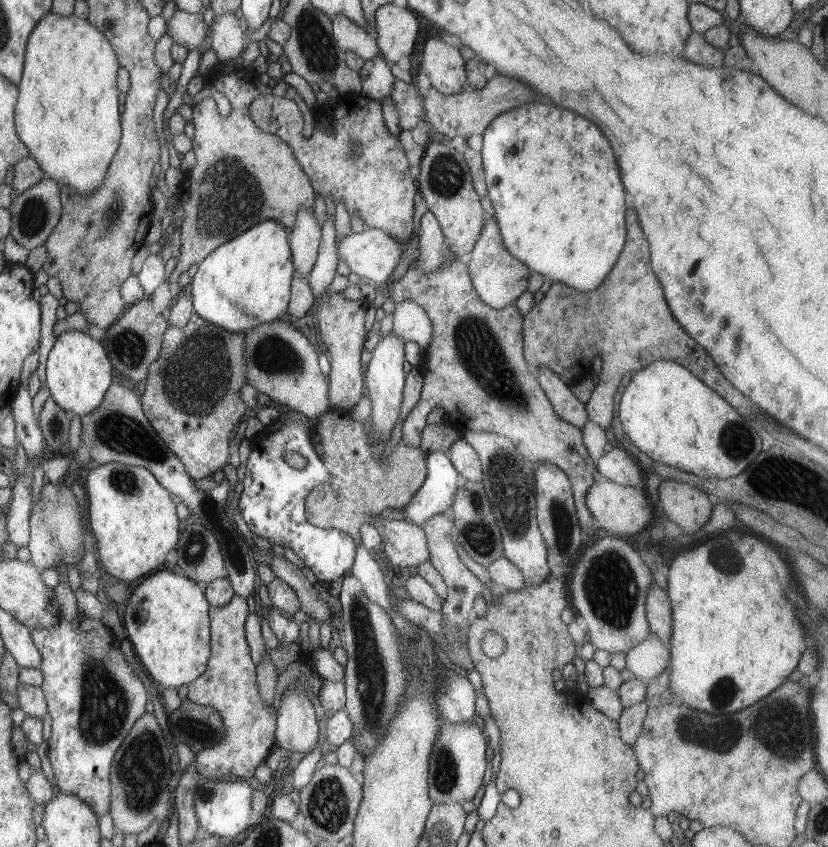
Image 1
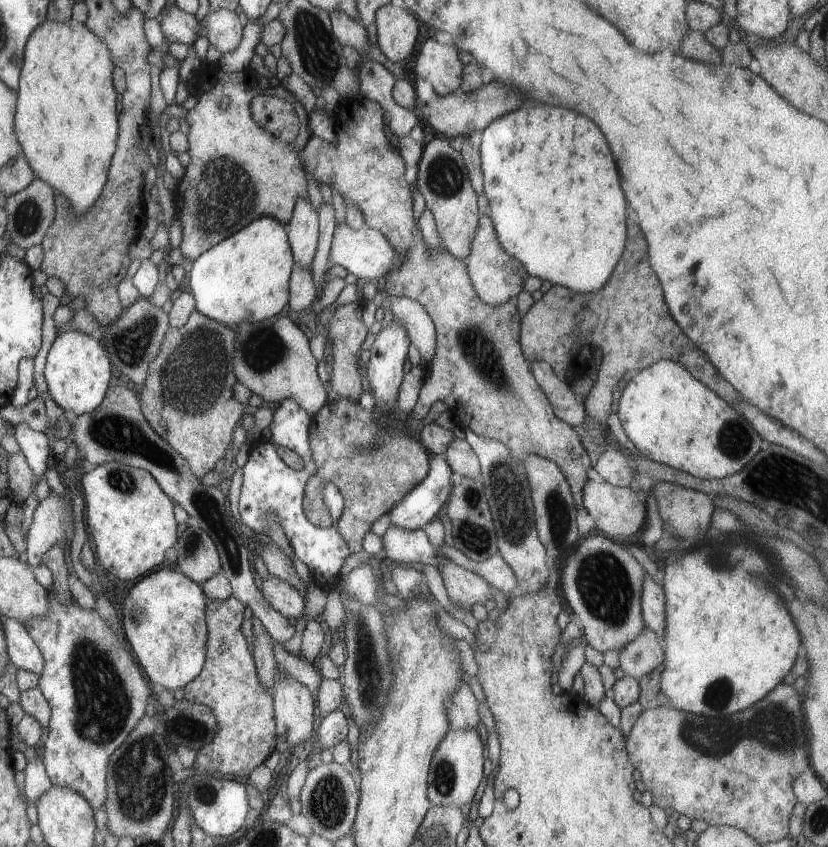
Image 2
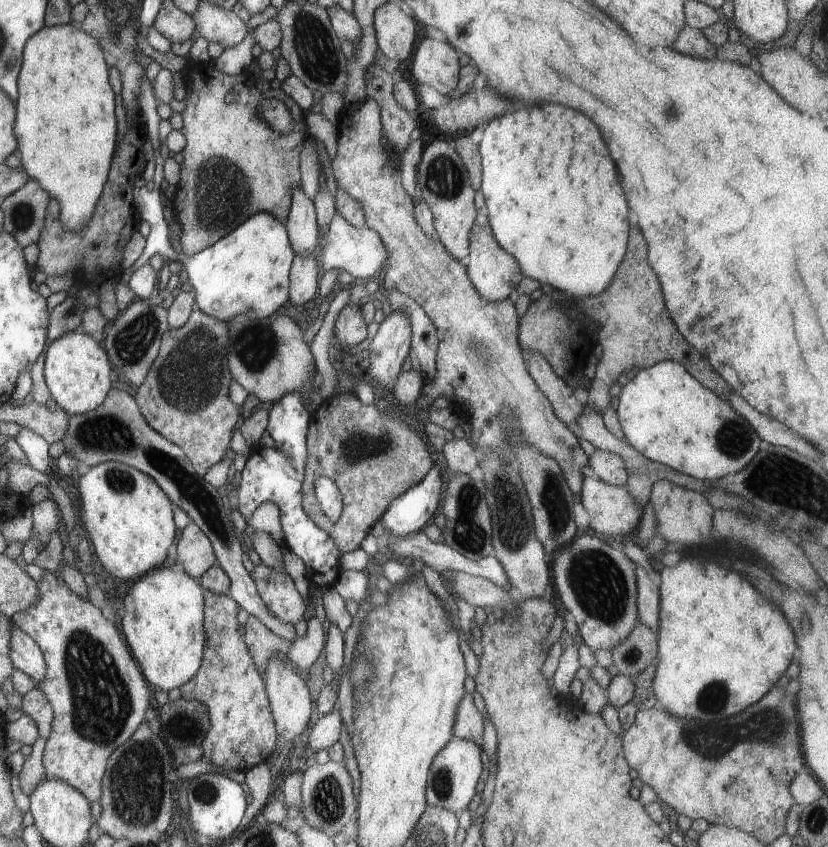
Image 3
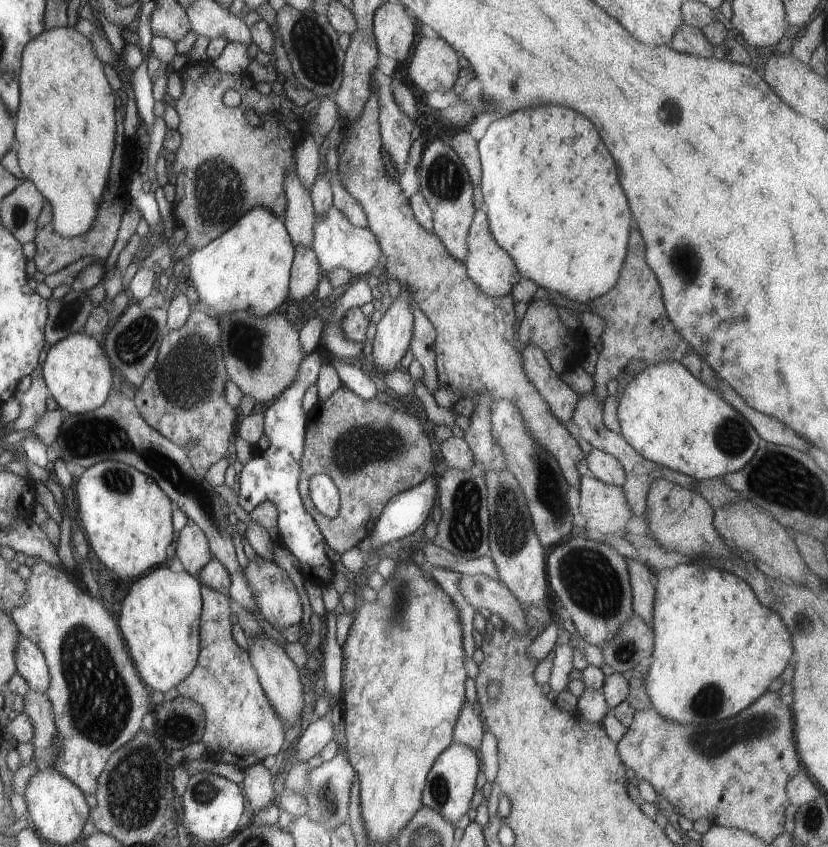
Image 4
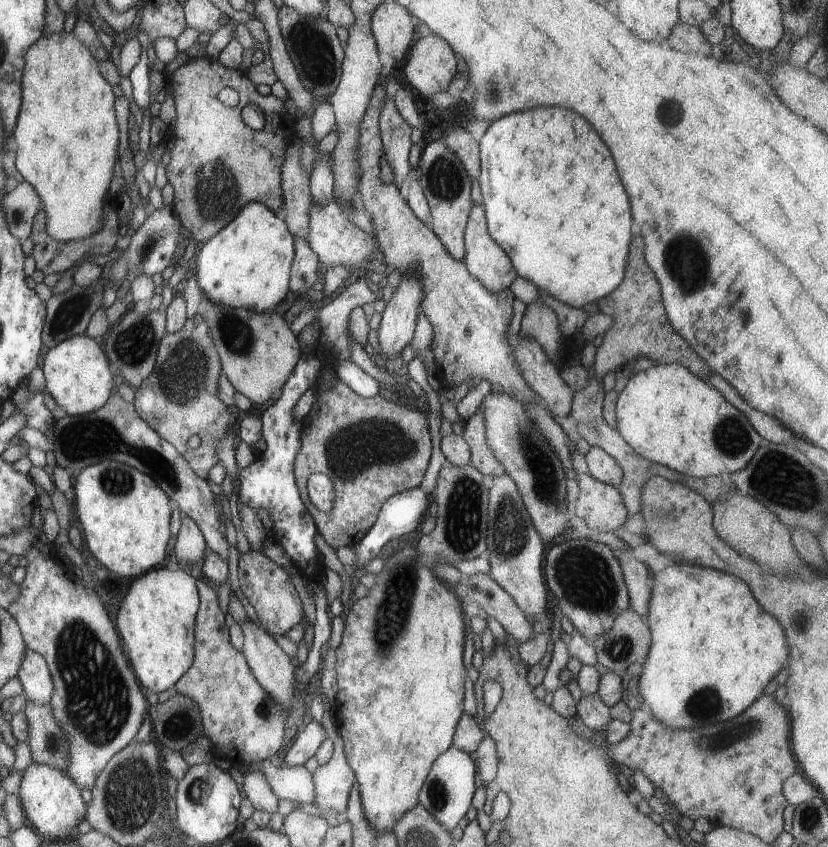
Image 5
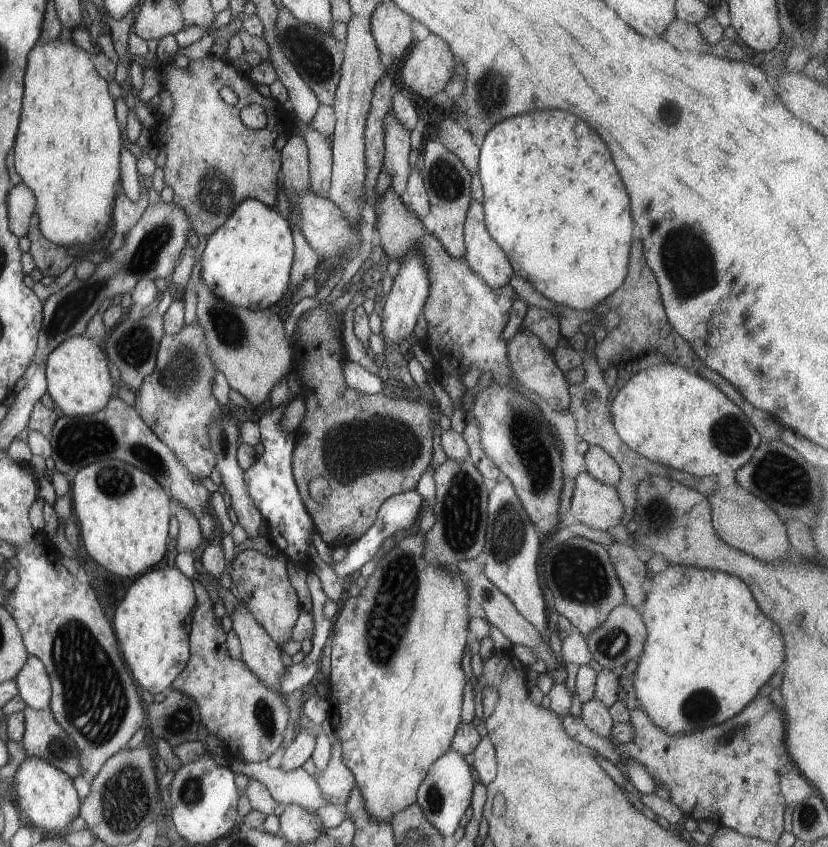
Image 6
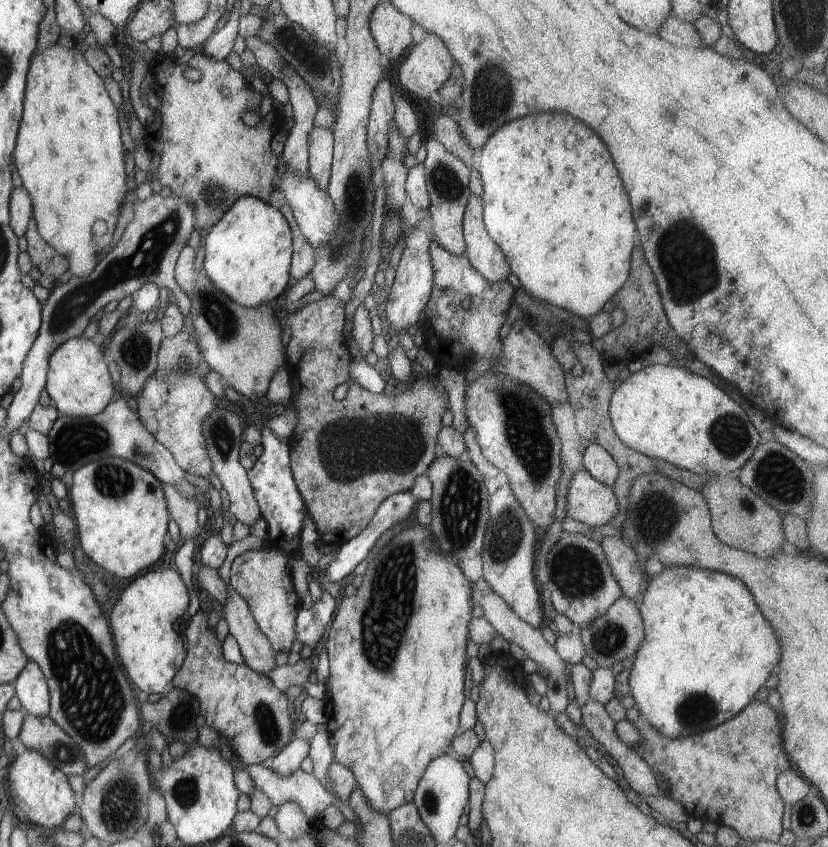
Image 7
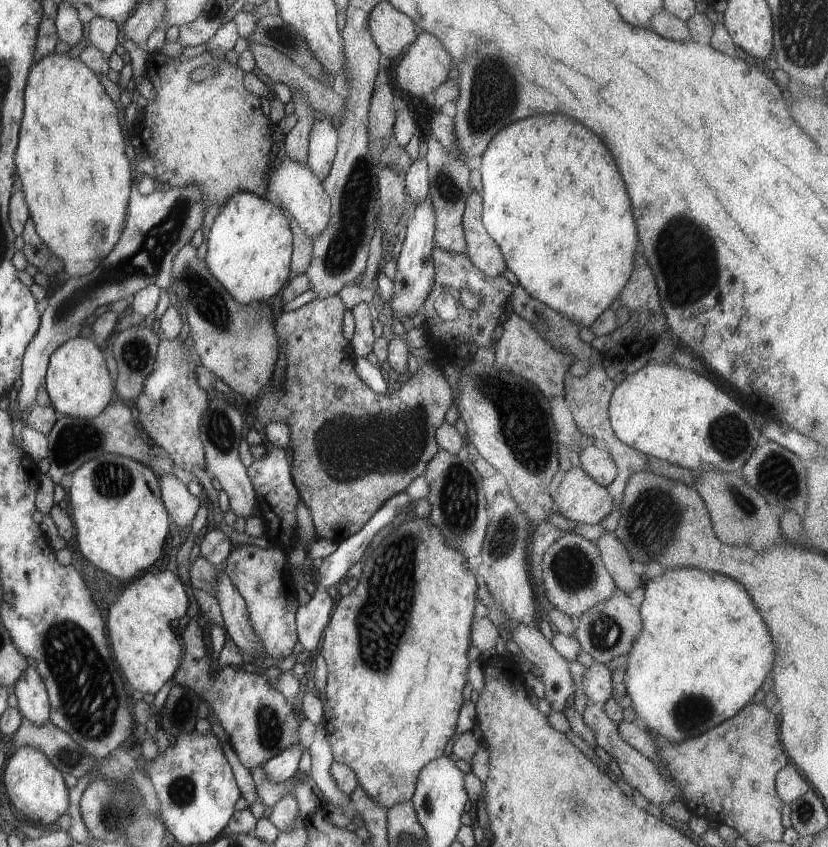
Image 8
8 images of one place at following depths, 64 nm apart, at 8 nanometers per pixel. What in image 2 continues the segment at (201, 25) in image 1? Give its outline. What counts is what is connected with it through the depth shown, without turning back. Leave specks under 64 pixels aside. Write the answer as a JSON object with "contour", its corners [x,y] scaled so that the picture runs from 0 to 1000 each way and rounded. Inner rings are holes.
{"contour":[[[204,5],[190,21],[203,51],[231,54],[244,40],[243,27],[238,26],[233,18],[216,12],[211,5]]]}

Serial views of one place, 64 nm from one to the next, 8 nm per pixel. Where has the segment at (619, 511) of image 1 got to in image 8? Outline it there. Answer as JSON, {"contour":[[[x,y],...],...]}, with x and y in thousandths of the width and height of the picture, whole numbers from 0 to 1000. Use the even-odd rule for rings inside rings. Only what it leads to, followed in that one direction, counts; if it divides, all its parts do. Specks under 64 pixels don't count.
{"contour":[[[702,551],[675,557],[665,575],[673,604],[697,619],[721,619],[740,602],[732,575],[714,567]]]}

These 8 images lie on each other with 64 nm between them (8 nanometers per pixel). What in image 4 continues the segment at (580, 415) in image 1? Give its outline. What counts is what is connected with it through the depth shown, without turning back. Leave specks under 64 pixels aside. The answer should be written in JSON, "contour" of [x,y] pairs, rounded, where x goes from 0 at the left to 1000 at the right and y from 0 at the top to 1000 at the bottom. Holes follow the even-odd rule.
{"contour":[[[635,406],[628,416],[632,437],[640,452],[661,475],[668,491],[678,499],[691,496],[698,466],[668,439],[661,423],[649,409]]]}

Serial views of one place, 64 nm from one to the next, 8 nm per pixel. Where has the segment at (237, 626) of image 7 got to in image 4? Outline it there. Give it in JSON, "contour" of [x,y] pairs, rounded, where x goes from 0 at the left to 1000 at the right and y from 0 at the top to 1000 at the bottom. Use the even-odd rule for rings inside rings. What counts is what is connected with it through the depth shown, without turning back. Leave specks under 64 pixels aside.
{"contour":[[[308,751],[306,756],[301,756],[301,760],[296,763],[297,770],[301,774],[303,786],[310,796],[310,803],[315,808],[315,812],[327,836],[332,838],[332,845],[337,848],[339,852],[339,860],[342,860],[342,867],[345,874],[348,874],[348,865],[360,862],[355,861],[355,855],[359,855],[361,848],[364,848],[365,837],[367,830],[367,810],[365,810],[366,803],[368,803],[368,796],[362,793],[360,789],[349,779],[347,771],[342,767],[342,764],[325,758],[322,753],[313,753]]]}

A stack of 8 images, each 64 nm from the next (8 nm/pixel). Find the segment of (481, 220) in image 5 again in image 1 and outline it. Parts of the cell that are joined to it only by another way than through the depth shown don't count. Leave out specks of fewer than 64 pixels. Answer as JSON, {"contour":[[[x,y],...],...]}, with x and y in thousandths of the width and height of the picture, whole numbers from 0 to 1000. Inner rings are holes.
{"contour":[[[587,256],[583,269],[579,275],[576,286],[571,289],[571,295],[566,298],[565,322],[571,340],[576,344],[579,352],[595,365],[605,366],[612,359],[621,357],[636,340],[640,320],[636,314],[627,309],[624,305],[612,298],[607,290],[605,276],[598,259]]]}

